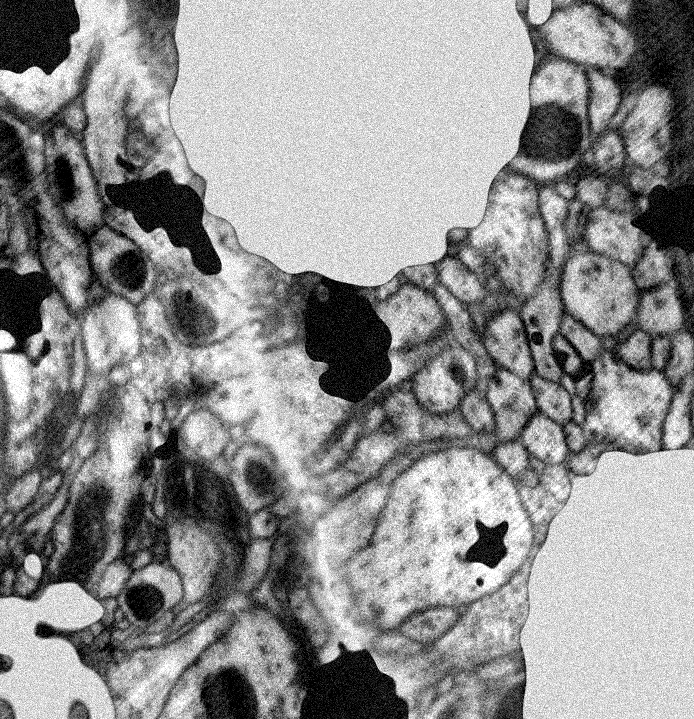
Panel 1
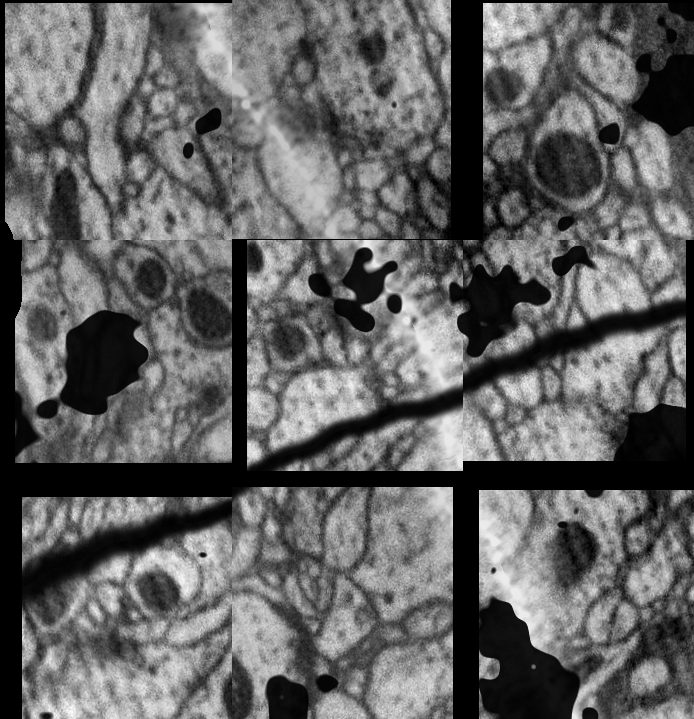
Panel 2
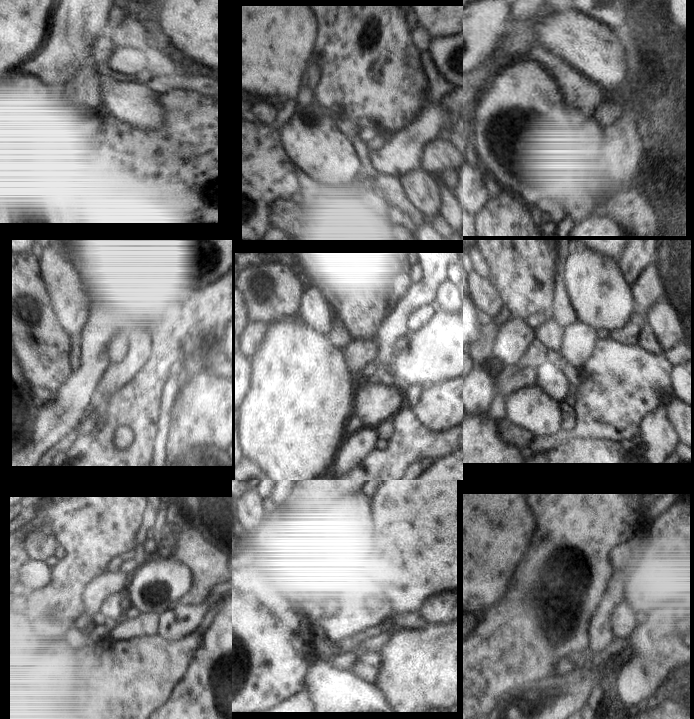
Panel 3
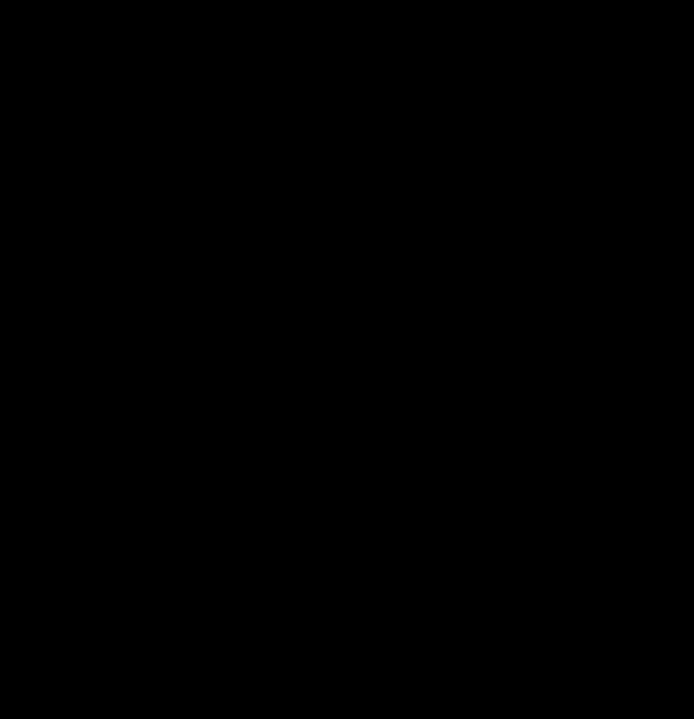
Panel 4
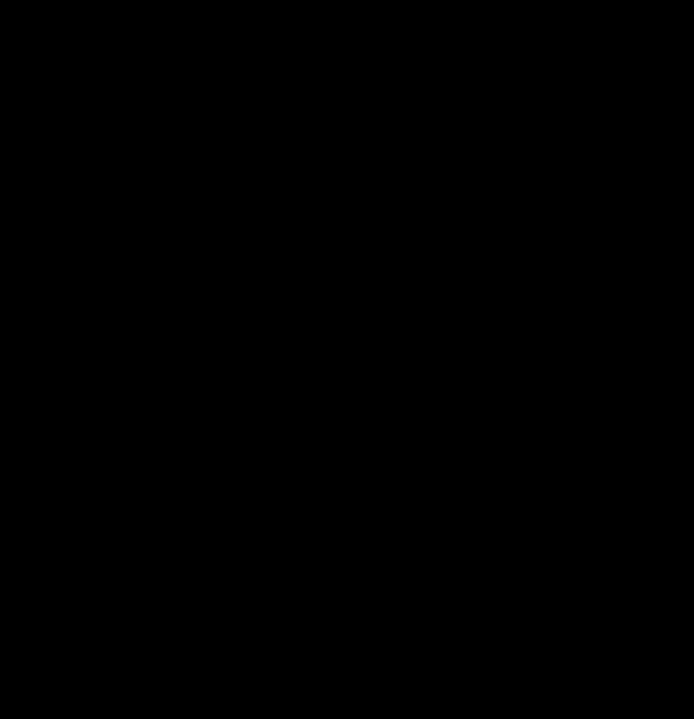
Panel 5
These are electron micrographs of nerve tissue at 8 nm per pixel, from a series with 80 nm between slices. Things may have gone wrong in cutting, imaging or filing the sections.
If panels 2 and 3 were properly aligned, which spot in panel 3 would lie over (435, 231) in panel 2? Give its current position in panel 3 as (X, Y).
(452, 232)

